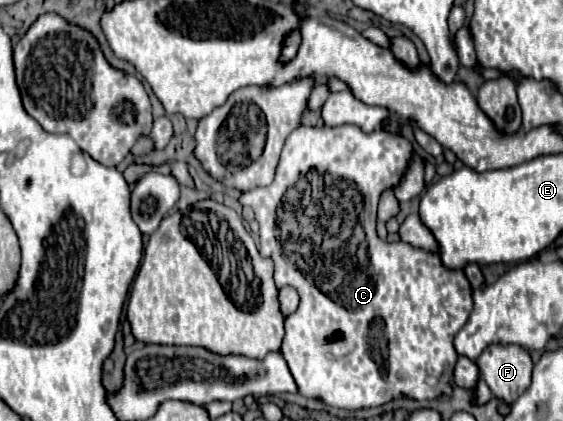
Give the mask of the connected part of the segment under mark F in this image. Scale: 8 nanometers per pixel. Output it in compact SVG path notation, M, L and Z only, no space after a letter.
M492 344L482 352L476 364L492 394L506 404L512 404L530 386L532 360L520 346Z

